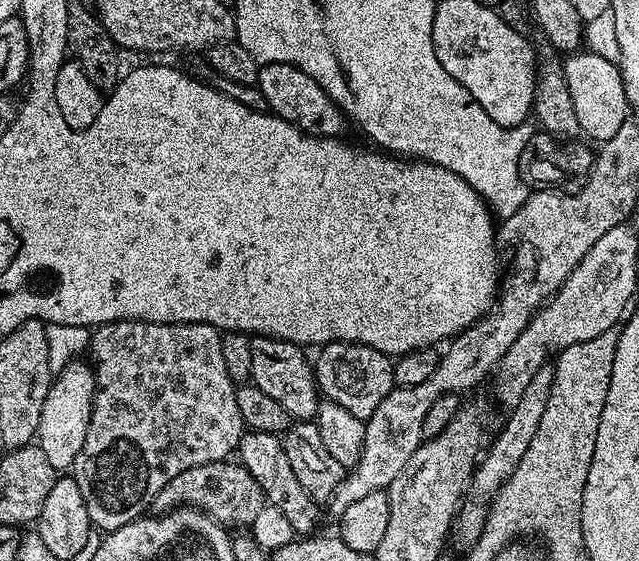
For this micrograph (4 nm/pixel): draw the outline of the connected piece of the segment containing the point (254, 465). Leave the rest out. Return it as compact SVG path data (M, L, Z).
M246 431L241 437L239 462L259 482L266 501L271 506L279 506L279 511L291 521L291 530L298 537L308 538L318 531L317 523L321 520L322 505L303 490L287 458L287 450L280 435Z

